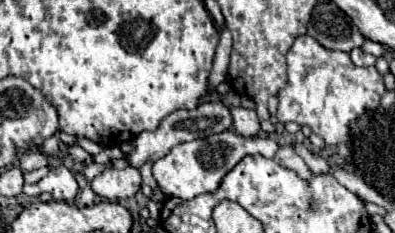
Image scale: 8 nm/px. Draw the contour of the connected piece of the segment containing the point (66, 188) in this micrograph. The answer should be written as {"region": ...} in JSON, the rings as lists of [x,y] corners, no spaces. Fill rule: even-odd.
{"region":[[[56,166],[50,168],[50,172],[40,182],[25,184],[22,193],[29,197],[48,193],[54,200],[70,202],[78,194],[78,182],[66,166]]]}

